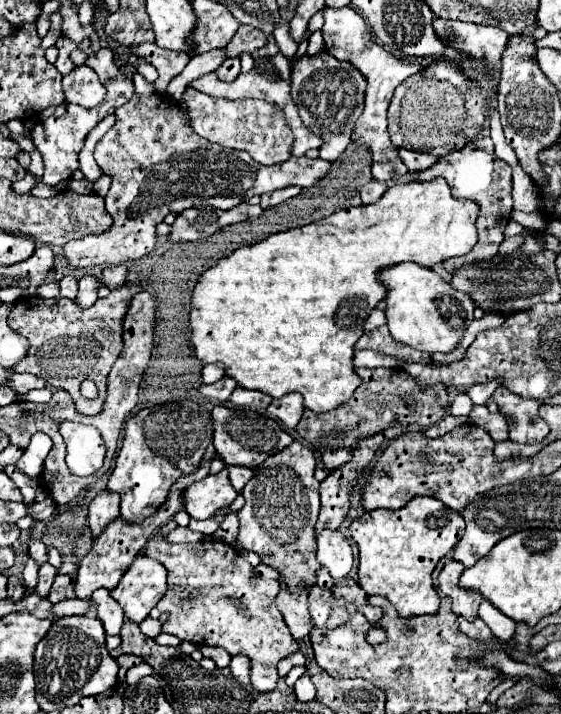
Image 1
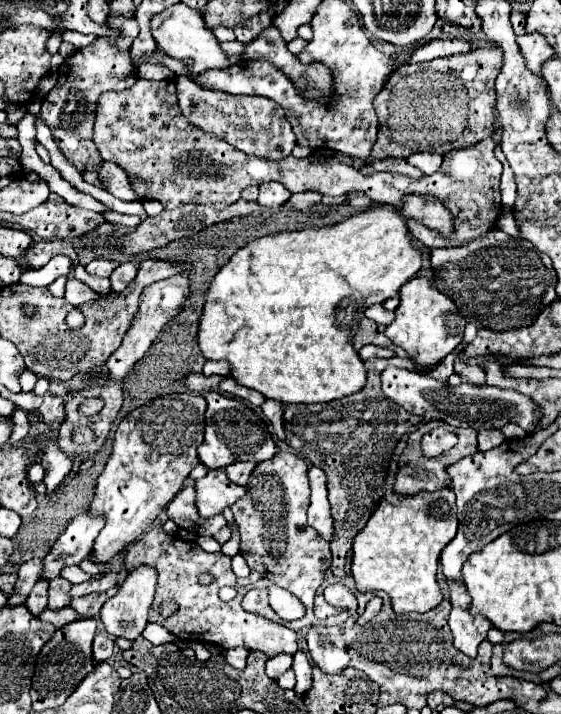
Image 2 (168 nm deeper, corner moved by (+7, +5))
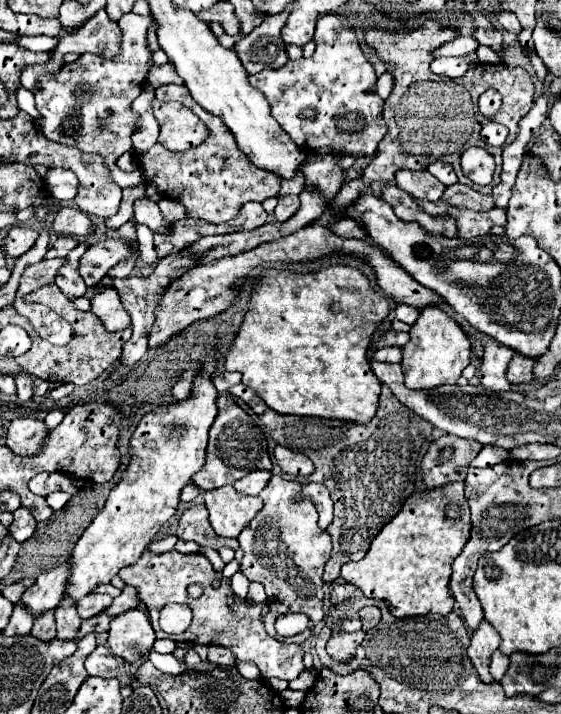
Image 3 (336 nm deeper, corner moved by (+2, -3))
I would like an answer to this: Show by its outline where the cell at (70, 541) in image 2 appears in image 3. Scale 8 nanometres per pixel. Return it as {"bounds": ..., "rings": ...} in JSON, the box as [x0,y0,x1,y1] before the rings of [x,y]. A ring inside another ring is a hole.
{"bounds":[21,558,73,616],"rings":[[[67,558],[63,564],[39,574],[35,584],[23,592],[21,600],[31,610],[33,616],[41,614],[43,610],[55,608],[59,604],[59,600],[65,594],[67,582],[71,578],[71,566],[73,560]]]}

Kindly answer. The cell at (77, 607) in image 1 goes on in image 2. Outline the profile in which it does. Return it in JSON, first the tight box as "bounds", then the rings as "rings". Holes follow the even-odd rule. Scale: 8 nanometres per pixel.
{"bounds":[70,586,118,618],"rings":[[[114,586],[114,588],[110,588],[110,590],[106,590],[106,592],[102,592],[102,594],[88,594],[88,596],[82,596],[82,598],[74,598],[72,602],[70,602],[70,608],[74,608],[80,616],[84,616],[84,618],[90,618],[90,616],[96,616],[98,612],[100,612],[100,608],[102,608],[102,604],[110,598],[110,596],[114,596],[118,592],[118,586]]]}

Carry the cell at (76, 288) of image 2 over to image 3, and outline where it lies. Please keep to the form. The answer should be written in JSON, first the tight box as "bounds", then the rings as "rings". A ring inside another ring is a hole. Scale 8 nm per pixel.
{"bounds":[91,288,131,332],"rings":[[[105,288],[101,292],[95,292],[91,298],[91,312],[99,316],[103,324],[107,324],[109,332],[123,330],[131,324],[115,288]]]}

